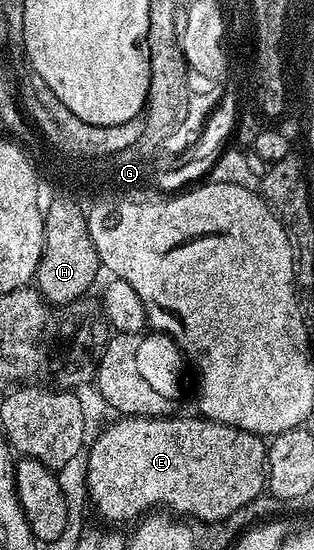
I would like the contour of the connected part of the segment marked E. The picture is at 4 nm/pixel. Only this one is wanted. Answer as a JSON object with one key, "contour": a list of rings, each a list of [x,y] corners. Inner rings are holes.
{"contour":[[[199,414],[116,418],[109,428],[97,434],[93,444],[91,441],[87,445],[87,456],[84,480],[88,483],[88,496],[104,519],[101,521],[112,526],[124,526],[120,524],[135,521],[153,510],[167,510],[193,520],[225,520],[246,502],[257,499],[266,488],[265,441],[252,432],[205,420]]]}

